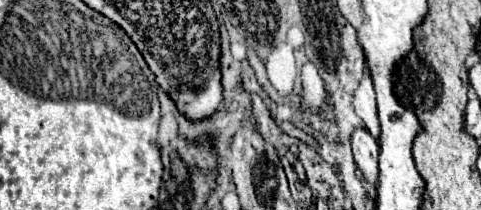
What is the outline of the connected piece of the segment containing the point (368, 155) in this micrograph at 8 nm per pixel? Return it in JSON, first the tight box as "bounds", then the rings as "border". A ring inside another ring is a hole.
{"bounds":[351,128,377,184],"border":[[[357,128],[351,136],[351,146],[353,146],[353,156],[357,166],[361,168],[365,180],[369,184],[377,184],[377,140],[369,134],[367,128]]]}

